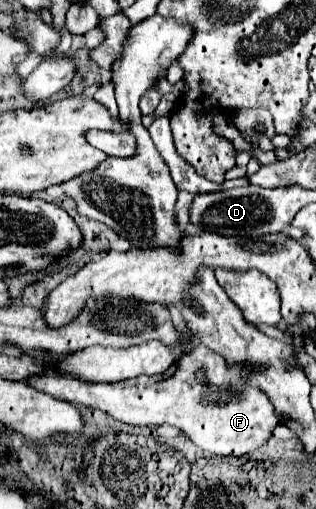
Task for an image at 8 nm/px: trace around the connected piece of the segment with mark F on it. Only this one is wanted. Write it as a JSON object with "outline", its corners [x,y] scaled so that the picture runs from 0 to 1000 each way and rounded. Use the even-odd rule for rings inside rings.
{"outline":[[[623,678],[604,697],[579,697],[528,733],[491,741],[427,741],[377,752],[250,752],[244,745],[149,729],[92,741],[79,752],[174,784],[332,807],[402,835],[484,839],[535,831],[566,839],[630,882],[712,898],[807,886],[858,859],[864,839],[889,827],[845,776],[782,752],[775,729],[750,717],[718,721],[712,705],[649,678]],[[630,721],[649,721],[661,756],[623,752],[617,729]]]}

